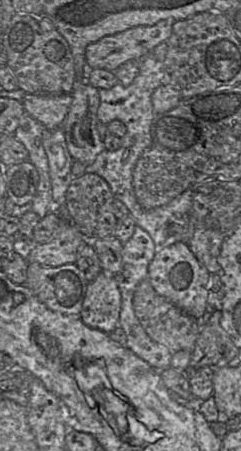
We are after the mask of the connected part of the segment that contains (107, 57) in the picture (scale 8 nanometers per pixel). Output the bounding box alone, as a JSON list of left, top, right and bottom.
[86,20,173,72]

